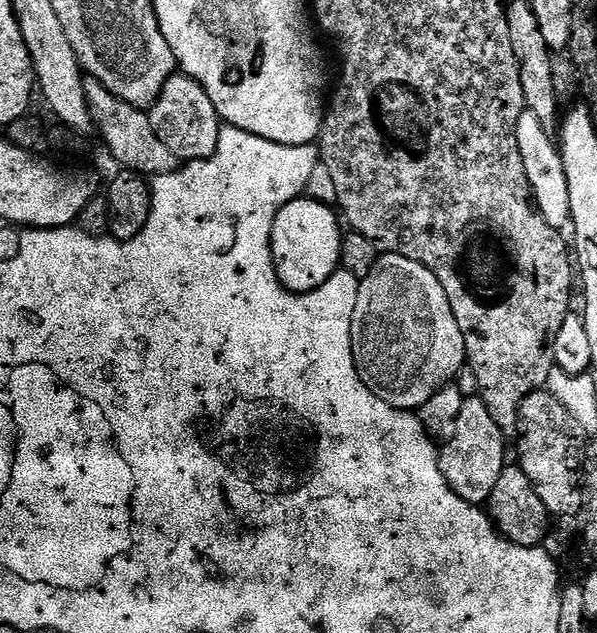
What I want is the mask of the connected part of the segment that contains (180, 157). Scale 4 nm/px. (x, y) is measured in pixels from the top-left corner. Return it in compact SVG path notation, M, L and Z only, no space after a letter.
M185 74L170 76L168 82L164 82L164 90L160 90L156 102L150 105L148 115L152 122L152 130L156 130L156 138L160 138L160 142L164 142L168 150L172 150L172 154L179 162L207 160L216 150L220 127L218 111L216 106L212 106L212 98L208 98L204 86L200 86L200 82L196 82L192 77Z

